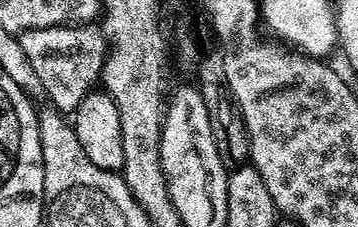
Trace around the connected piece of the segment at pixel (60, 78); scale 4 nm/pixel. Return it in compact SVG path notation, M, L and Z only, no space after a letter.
M94 23L82 26L49 26L48 28L30 28L18 33L21 50L33 66L46 99L51 99L56 109L74 110L100 83L103 75L103 63L107 57L107 39Z

